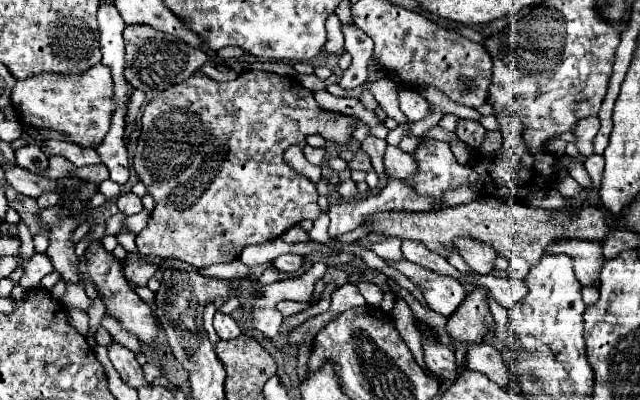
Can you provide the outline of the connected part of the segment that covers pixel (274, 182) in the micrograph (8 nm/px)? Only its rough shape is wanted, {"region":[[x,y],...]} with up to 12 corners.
{"region":[[201,71],[143,109],[141,255],[193,267],[319,217],[283,153],[352,117]]}

